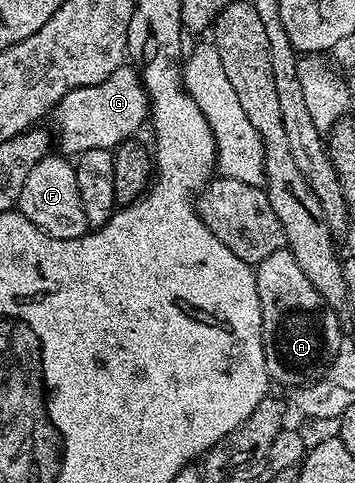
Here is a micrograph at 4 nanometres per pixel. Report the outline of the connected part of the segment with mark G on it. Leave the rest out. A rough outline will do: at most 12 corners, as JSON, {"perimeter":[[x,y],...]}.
{"perimeter":[[124,63],[53,110],[57,149],[115,150],[149,117]]}

